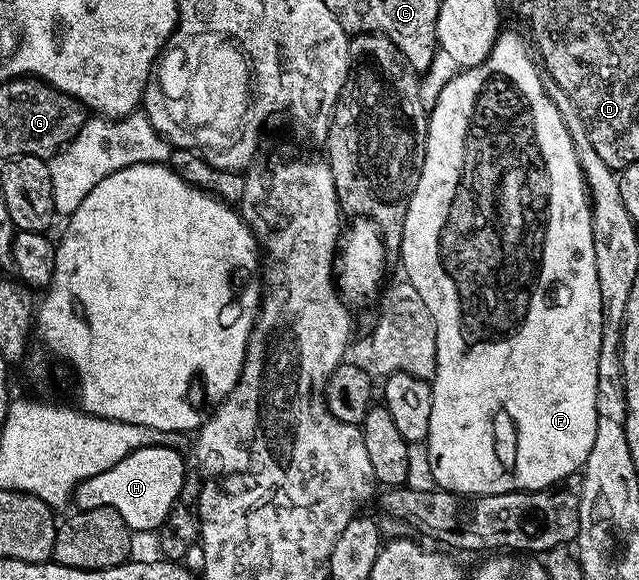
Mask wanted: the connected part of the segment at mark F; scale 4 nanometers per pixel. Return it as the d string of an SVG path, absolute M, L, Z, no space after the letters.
M505 29L497 38L490 56L477 66L469 66L461 69L458 74L444 88L438 96L428 115L428 139L426 140L426 156L422 164L422 172L418 180L418 188L414 188L414 196L410 196L410 208L406 212L406 224L402 228L402 244L400 245L399 265L408 269L406 280L418 288L418 296L422 296L426 308L430 308L430 316L436 321L436 374L430 379L434 404L430 408L430 432L426 439L429 450L430 472L436 481L436 486L442 490L450 490L457 495L483 496L486 494L505 494L511 490L541 490L553 484L563 483L572 473L583 471L586 460L590 456L590 448L594 448L594 431L598 429L598 412L596 411L596 397L598 396L598 352L602 348L602 324L604 313L602 312L602 292L598 292L598 264L594 264L594 232L592 231L592 203L588 196L588 185L584 183L584 173L578 164L576 149L572 143L570 132L558 112L558 108L550 100L545 79L539 65L532 63L528 55L530 46L524 43L524 38L514 31Z

